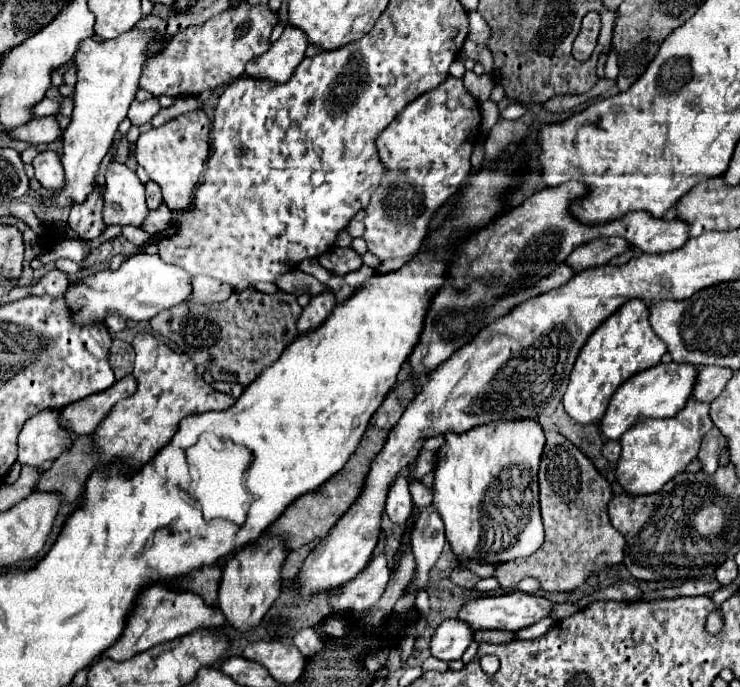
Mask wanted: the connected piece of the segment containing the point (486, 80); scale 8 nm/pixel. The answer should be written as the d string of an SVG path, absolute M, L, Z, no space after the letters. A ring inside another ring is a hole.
M471 70L465 72L463 82L465 82L467 92L471 92L471 96L475 96L477 102L485 102L485 100L489 98L489 94L491 94L491 88L495 86L493 76L489 76L489 74L477 76L477 74L473 74Z

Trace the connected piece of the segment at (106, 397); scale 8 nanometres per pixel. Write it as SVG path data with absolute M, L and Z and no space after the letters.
M127 374L121 380L117 380L111 388L103 392L95 392L63 408L61 422L67 428L71 428L75 434L93 434L103 422L103 418L111 412L111 408L119 400L135 394L135 390L137 390L137 380L133 374Z

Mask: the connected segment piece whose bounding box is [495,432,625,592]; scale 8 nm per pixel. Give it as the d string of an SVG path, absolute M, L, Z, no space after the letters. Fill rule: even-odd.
M547 432L545 450L541 456L541 468L539 468L539 502L541 502L541 516L545 526L545 542L543 546L533 552L527 558L517 558L511 562L495 564L495 578L501 588L515 588L523 578L531 576L541 582L541 590L545 592L571 592L585 584L585 580L595 574L603 572L625 558L625 538L611 526L607 516L607 504L611 500L611 486L609 482L599 474L599 470L593 466L593 462L565 436L559 432Z

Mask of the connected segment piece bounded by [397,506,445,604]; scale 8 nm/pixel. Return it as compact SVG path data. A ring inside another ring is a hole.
M429 506L427 510L419 512L415 530L411 534L411 548L413 548L413 554L417 560L417 574L411 580L411 584L407 586L405 596L401 596L397 604L413 604L415 590L425 588L427 572L437 562L437 558L443 550L443 544L445 544L443 522L439 520L439 514L433 510L433 506Z

